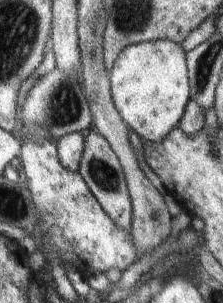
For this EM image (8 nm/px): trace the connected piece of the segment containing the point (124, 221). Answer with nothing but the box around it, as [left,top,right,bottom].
[79,130,133,233]

